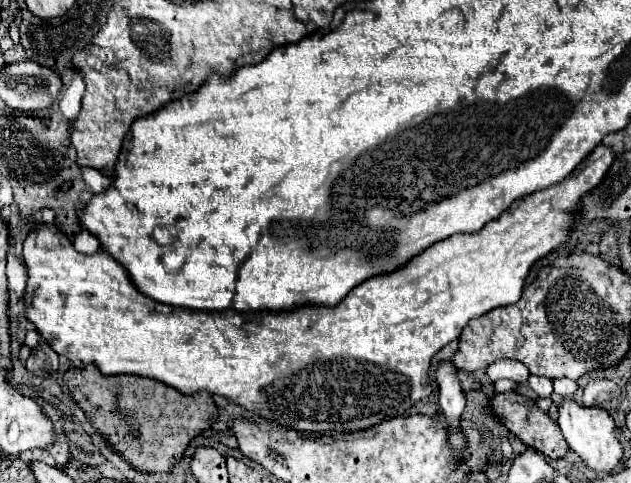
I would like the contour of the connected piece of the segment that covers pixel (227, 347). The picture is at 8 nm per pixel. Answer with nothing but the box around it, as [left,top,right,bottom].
[24,144,614,432]

